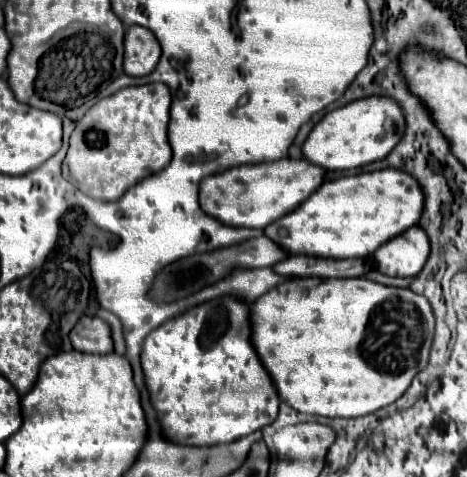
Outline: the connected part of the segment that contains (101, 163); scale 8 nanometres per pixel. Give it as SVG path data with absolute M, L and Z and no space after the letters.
M163 83L125 87L95 103L77 123L63 161L63 177L93 199L117 201L147 175L163 171L171 161L167 141L171 91Z

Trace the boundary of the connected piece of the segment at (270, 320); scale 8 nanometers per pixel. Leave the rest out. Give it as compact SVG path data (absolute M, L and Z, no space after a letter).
M291 277L255 299L251 307L253 345L271 373L281 401L309 415L363 417L391 405L407 391L413 377L427 367L435 335L435 315L425 297L365 277L345 281Z

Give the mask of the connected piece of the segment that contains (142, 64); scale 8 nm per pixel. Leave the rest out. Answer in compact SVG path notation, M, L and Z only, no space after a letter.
M133 25L125 33L125 73L131 77L143 77L149 75L161 57L161 47L157 37L141 27Z

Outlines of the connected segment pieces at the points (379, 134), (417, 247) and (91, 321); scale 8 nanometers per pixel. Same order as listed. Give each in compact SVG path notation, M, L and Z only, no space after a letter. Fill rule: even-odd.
M363 97L327 113L303 143L303 155L307 161L313 161L323 169L355 169L385 159L387 153L397 145L397 141L401 141L403 133L405 117L397 101L393 101L391 97ZM385 123L391 123L391 129L387 129Z
M421 227L407 229L373 253L373 267L391 277L417 275L429 257L429 237Z
M83 315L69 337L71 337L73 349L77 351L89 351L89 353L111 353L113 351L111 327L99 317Z

